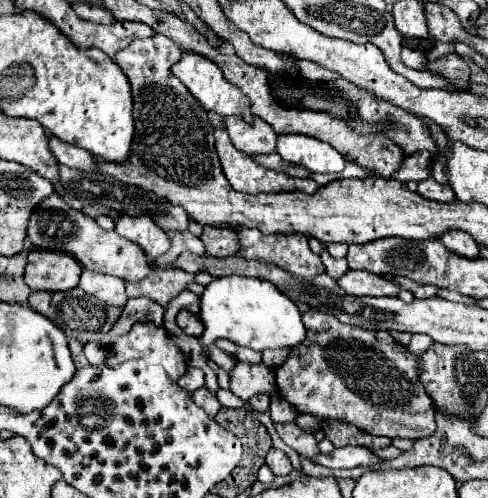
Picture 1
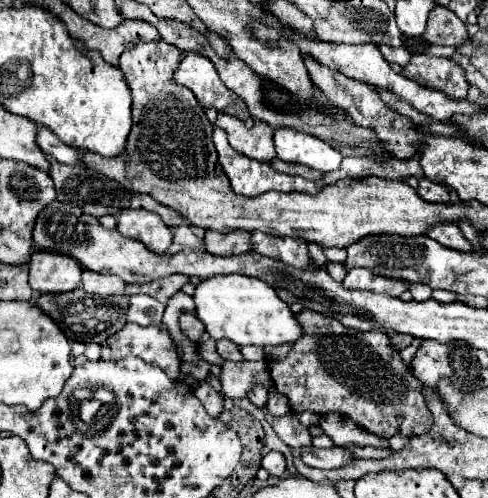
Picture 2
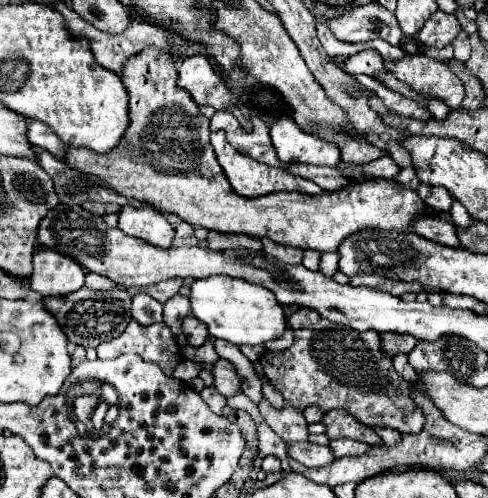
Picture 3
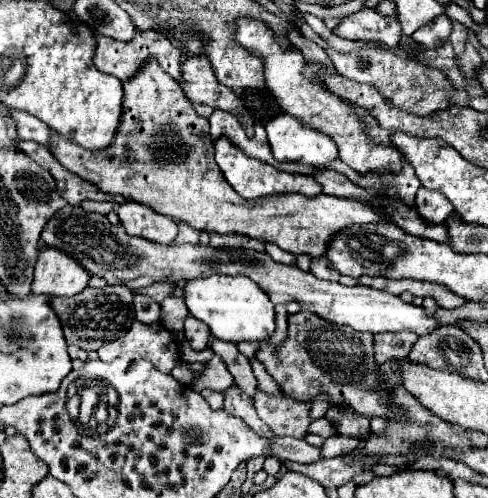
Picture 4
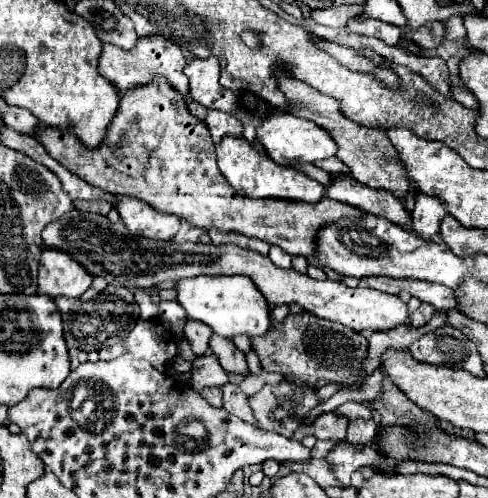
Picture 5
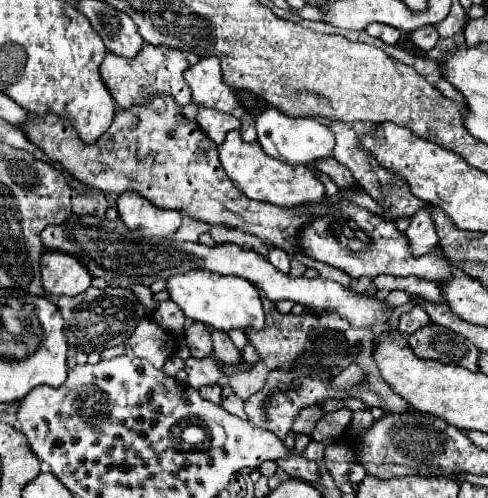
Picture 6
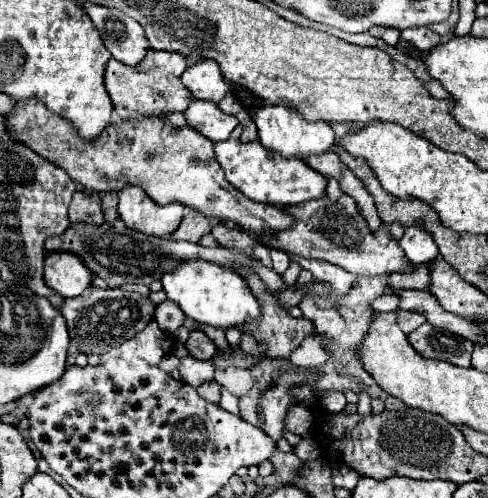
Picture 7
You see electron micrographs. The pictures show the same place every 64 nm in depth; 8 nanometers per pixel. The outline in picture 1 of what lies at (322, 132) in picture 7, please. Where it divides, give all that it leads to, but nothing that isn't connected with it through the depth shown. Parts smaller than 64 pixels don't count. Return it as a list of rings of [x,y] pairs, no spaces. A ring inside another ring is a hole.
[[[300,134],[278,136],[278,154],[284,162],[304,166],[312,174],[338,174],[346,166],[344,156],[330,144]]]

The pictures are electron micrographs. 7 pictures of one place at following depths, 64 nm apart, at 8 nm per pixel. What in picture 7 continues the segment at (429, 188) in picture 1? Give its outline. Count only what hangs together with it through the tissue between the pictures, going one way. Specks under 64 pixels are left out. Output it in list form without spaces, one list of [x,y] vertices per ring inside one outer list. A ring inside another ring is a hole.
[[[420,222],[406,228],[404,236],[400,238],[400,246],[406,252],[406,256],[416,264],[426,264],[438,256],[438,246],[434,244],[434,238],[422,228]]]

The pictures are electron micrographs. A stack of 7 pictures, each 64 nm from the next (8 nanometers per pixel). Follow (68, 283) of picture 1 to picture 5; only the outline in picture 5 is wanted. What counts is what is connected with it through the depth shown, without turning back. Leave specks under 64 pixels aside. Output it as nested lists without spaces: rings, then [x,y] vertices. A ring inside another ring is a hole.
[[[44,248],[38,268],[38,294],[76,298],[92,284],[92,276],[62,250]]]

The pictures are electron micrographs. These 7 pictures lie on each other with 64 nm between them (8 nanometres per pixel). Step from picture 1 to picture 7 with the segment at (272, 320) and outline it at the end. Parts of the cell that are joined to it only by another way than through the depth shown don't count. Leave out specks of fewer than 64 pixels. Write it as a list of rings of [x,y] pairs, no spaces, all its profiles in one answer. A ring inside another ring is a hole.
[[[186,260],[176,268],[176,272],[168,272],[162,276],[162,286],[168,294],[168,300],[176,302],[182,312],[196,320],[198,324],[210,324],[222,330],[244,324],[246,320],[260,320],[260,304],[256,296],[250,292],[248,282],[236,272],[224,272],[224,268],[216,268],[214,264],[200,260]]]

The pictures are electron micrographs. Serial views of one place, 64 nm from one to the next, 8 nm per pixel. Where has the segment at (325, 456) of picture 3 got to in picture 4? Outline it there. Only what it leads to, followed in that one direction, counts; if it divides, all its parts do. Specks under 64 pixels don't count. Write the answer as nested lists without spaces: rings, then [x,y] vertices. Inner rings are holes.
[[[288,436],[272,442],[272,456],[300,464],[314,464],[324,458],[320,446],[310,446],[306,440],[292,440]]]

